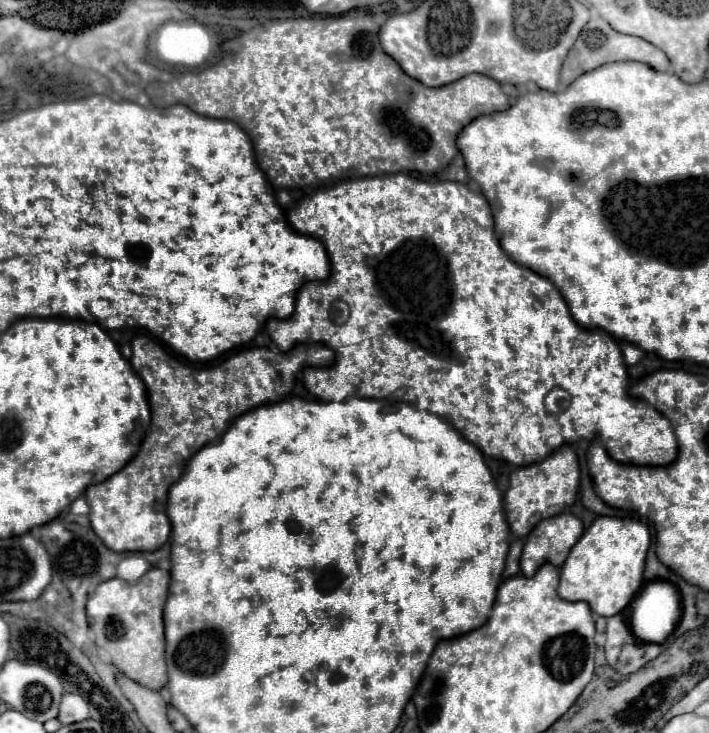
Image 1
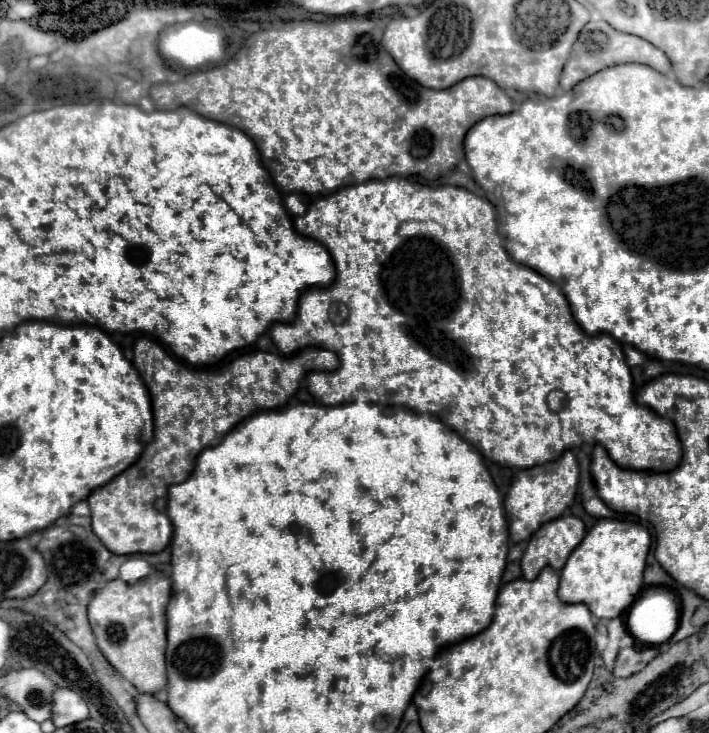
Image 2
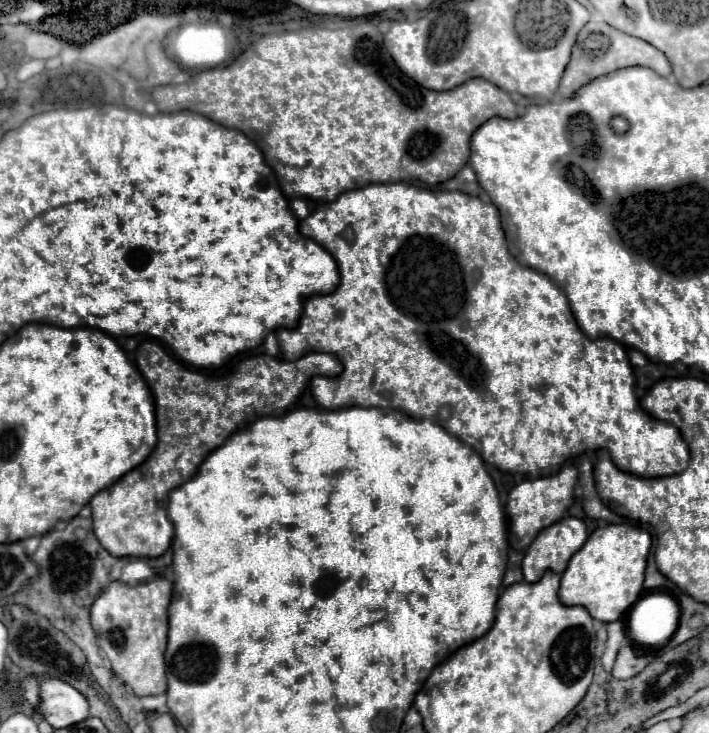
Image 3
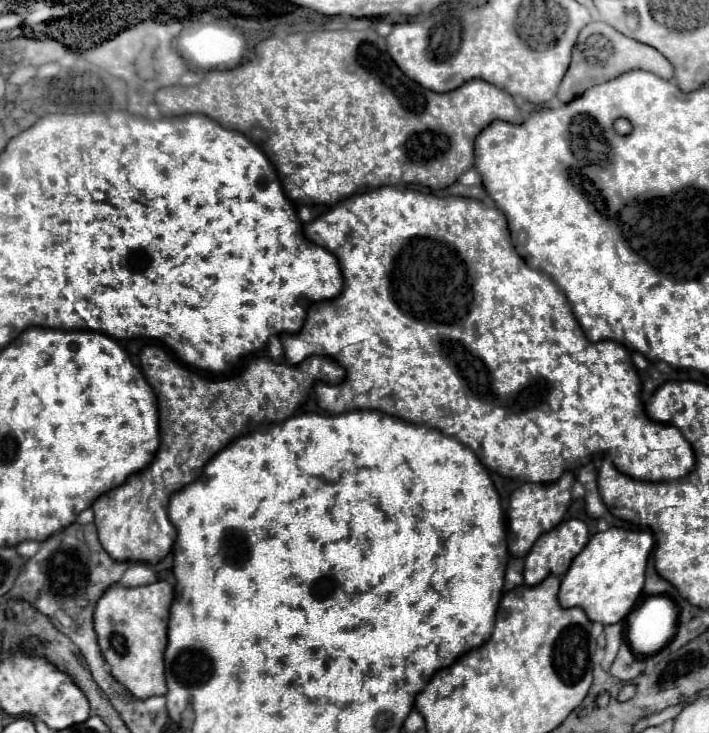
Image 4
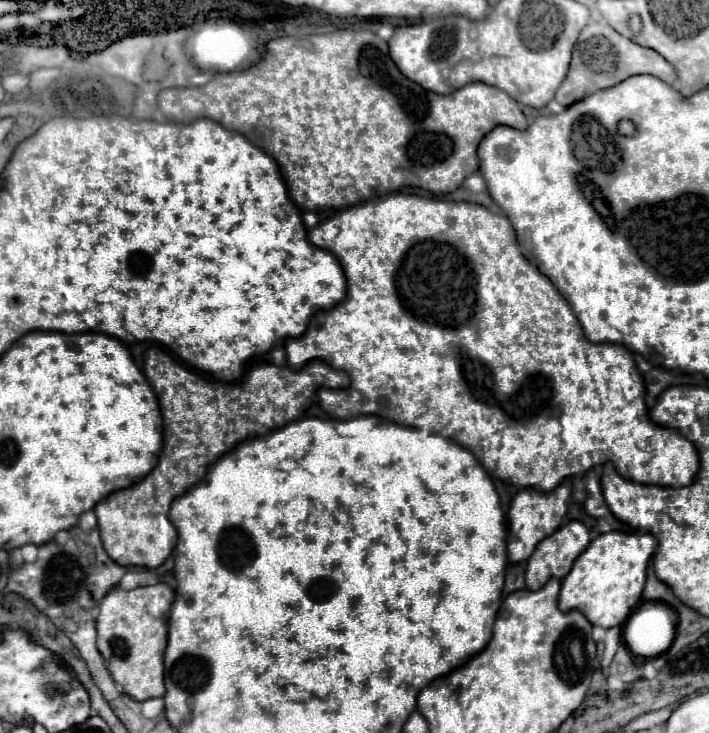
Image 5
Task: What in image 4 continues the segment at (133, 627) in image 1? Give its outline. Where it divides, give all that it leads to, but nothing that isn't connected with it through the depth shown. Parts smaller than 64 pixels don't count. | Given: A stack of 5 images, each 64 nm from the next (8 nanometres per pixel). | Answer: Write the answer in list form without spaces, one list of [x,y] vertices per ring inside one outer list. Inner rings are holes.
[[[166,580],[154,584],[126,588],[112,584],[96,602],[94,630],[104,658],[112,666],[112,676],[124,684],[136,698],[150,698],[166,694],[164,680],[164,650],[168,612],[174,600],[174,588]]]

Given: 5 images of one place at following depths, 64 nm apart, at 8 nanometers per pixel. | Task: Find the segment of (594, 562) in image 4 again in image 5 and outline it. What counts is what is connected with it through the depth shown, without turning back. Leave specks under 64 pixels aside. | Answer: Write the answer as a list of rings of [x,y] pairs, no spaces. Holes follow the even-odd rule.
[[[606,532],[598,534],[590,546],[574,560],[572,570],[562,580],[558,606],[562,612],[580,610],[594,626],[612,628],[630,616],[638,600],[642,598],[648,560],[656,550],[656,538],[648,532],[626,534],[626,532]]]

